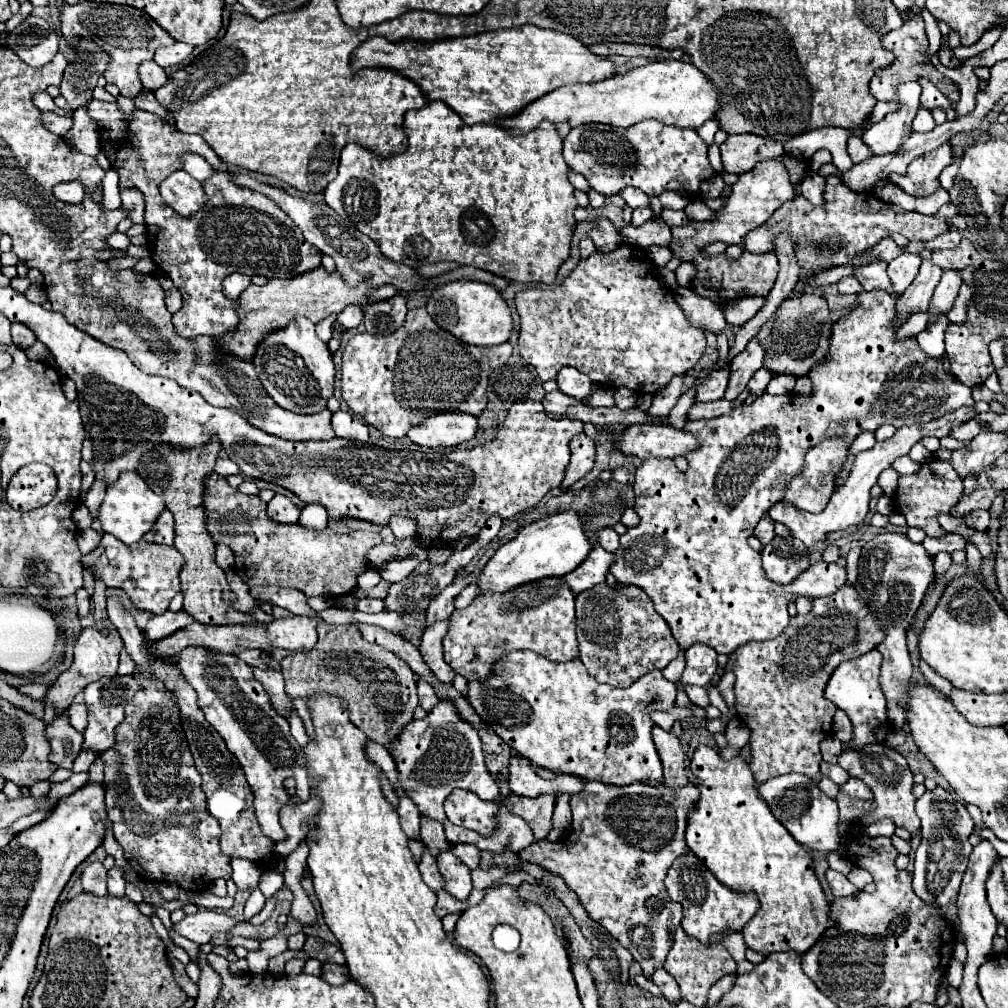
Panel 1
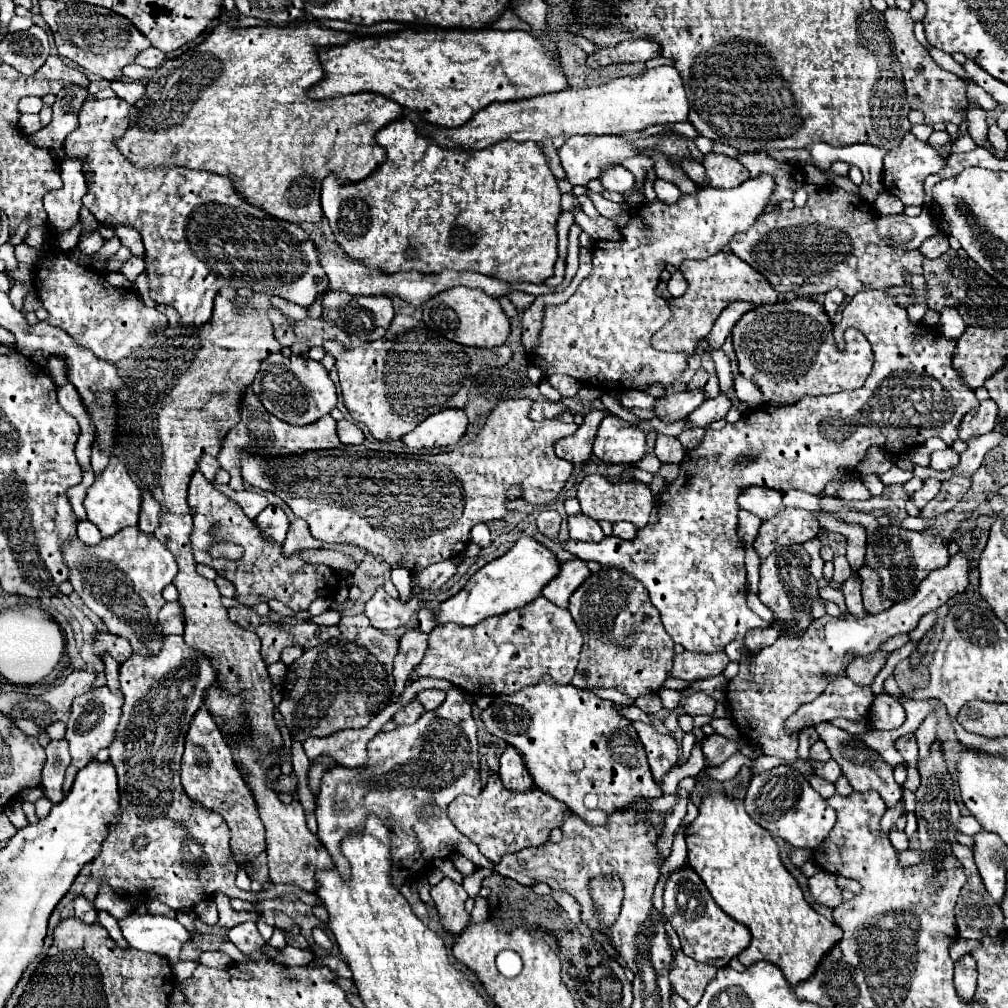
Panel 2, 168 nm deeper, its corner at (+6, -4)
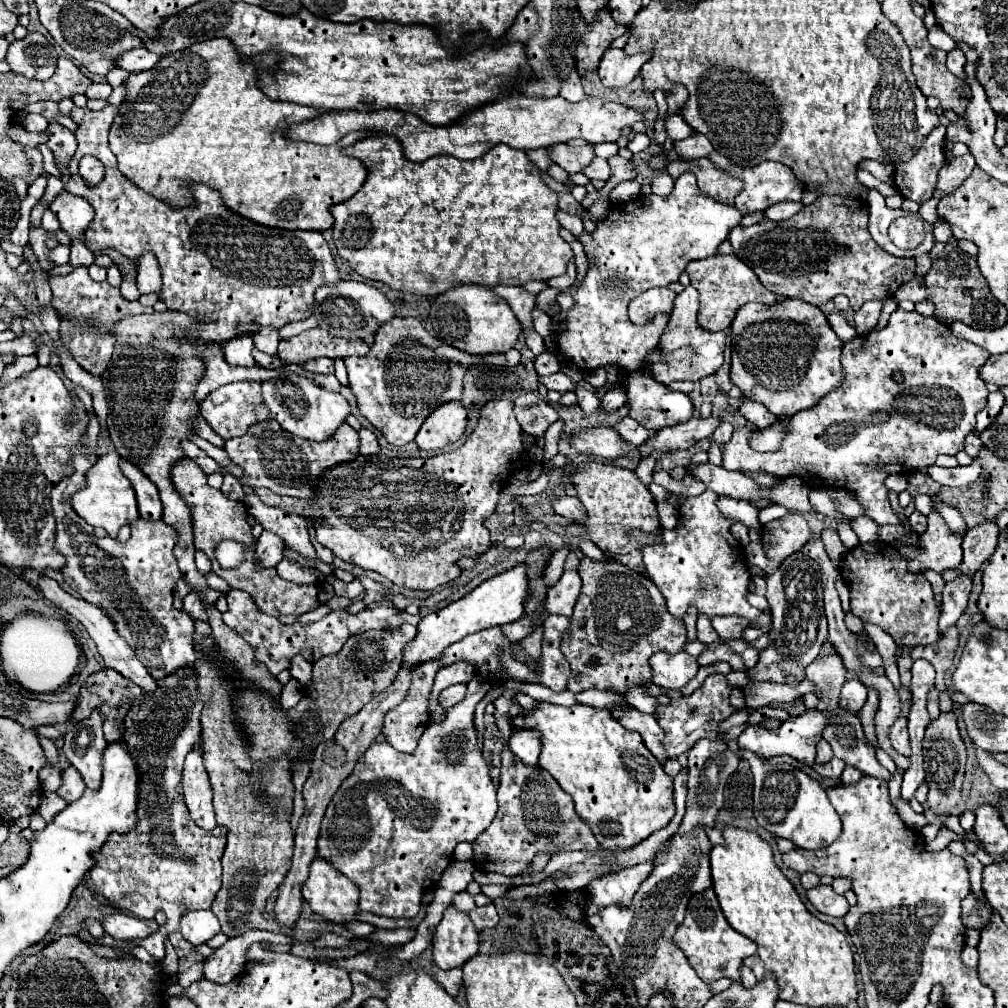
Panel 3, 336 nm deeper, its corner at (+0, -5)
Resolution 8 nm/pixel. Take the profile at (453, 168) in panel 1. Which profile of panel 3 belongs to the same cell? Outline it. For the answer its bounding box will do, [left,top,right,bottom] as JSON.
[330,135,572,297]

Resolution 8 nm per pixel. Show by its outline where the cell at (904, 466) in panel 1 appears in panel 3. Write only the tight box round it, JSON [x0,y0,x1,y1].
[928,459,982,487]

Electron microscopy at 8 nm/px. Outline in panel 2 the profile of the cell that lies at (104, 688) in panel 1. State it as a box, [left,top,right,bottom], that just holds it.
[66,686,124,768]

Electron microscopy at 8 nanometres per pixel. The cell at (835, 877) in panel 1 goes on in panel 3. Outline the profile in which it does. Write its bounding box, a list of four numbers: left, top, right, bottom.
[806,885,850,917]

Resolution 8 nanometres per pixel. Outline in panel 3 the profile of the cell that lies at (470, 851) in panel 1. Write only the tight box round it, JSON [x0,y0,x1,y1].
[470,905,498,931]

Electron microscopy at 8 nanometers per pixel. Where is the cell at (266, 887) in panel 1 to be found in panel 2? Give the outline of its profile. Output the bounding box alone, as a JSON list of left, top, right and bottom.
[212,894,258,930]

